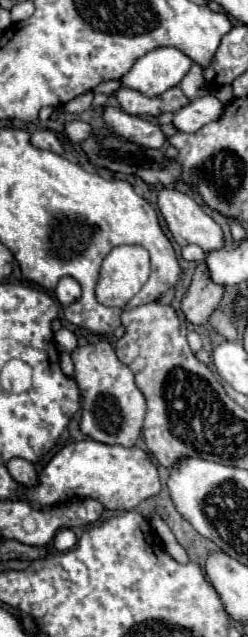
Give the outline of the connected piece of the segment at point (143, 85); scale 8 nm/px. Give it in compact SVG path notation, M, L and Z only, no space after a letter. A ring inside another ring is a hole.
M156 48L138 58L120 82L144 96L160 96L168 88L180 84L184 74L190 70L190 64L192 60L176 48Z

